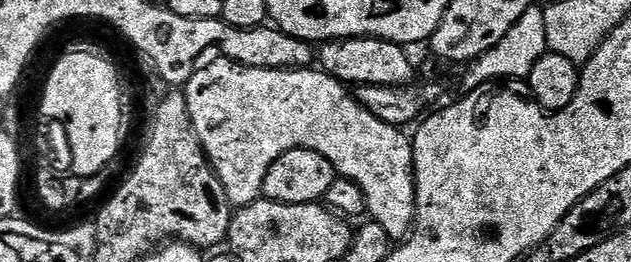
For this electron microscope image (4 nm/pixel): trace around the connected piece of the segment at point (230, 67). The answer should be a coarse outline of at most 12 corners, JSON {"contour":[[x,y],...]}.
{"contour":[[226,56],[187,81],[232,207],[315,150],[370,221],[415,229],[415,152],[324,70]]}

